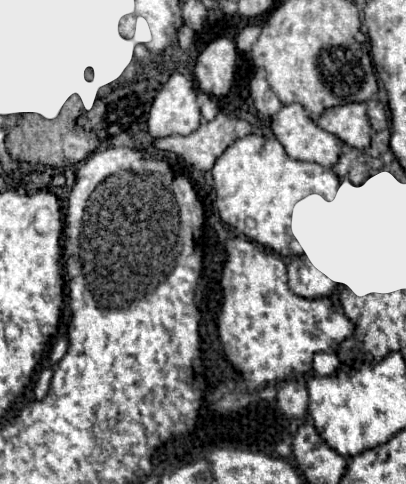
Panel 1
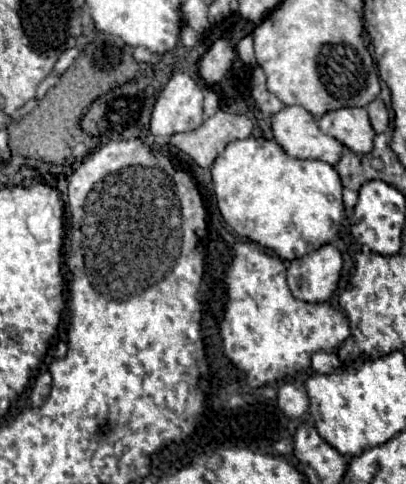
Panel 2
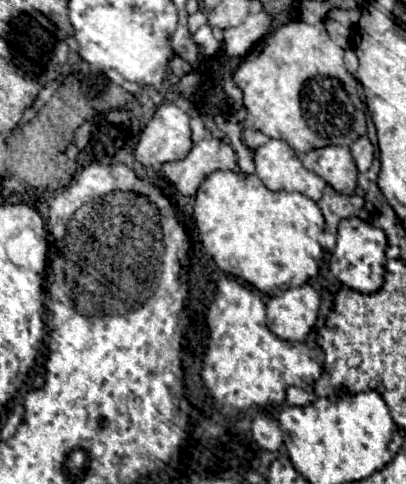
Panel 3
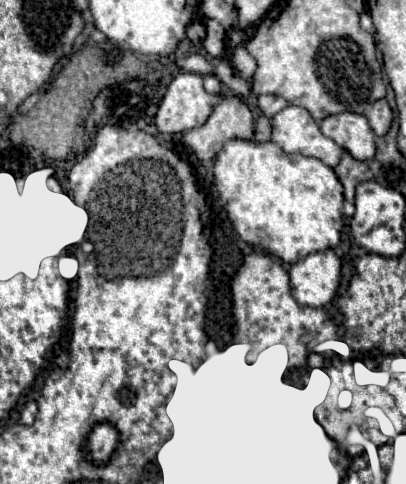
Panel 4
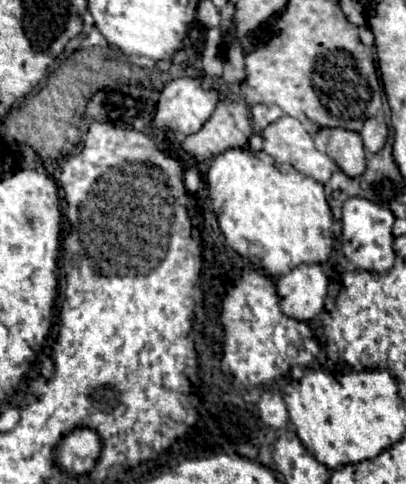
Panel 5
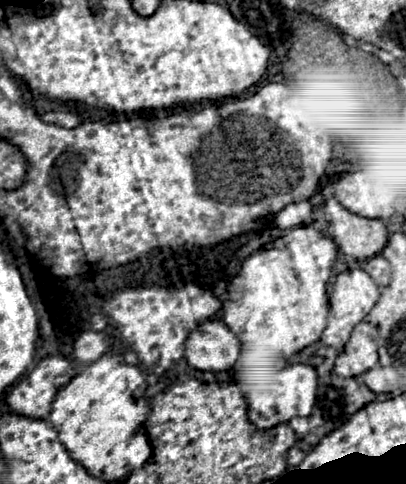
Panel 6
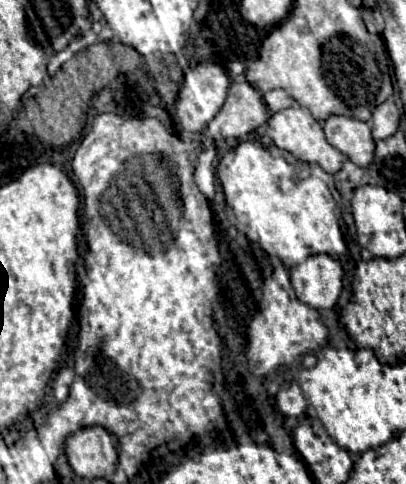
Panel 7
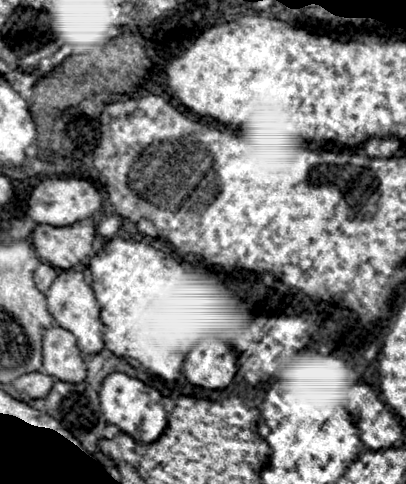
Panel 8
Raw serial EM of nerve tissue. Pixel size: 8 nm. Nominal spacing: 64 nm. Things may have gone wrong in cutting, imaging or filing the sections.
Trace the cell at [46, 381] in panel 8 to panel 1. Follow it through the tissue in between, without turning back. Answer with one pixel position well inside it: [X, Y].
[377, 116]

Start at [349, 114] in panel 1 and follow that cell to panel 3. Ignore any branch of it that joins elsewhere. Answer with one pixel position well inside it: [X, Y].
[335, 164]

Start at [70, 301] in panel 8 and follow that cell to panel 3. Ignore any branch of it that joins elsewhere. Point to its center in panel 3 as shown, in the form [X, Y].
[277, 165]

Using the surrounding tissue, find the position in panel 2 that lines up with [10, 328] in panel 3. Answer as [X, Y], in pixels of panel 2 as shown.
[32, 302]

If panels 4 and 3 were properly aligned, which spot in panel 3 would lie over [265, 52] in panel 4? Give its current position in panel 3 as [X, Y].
[250, 86]

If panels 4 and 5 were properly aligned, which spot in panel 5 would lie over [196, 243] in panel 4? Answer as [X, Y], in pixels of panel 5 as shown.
[184, 250]

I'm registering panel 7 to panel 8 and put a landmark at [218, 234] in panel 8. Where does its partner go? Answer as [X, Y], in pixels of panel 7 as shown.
[191, 255]

